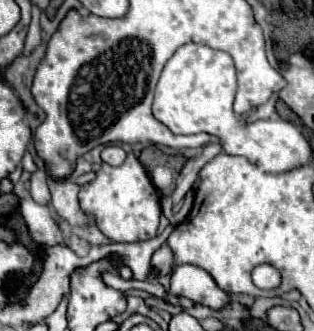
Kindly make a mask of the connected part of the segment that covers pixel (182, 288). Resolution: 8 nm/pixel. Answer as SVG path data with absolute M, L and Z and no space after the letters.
M193 265L176 266L172 274L172 293L188 297L196 305L206 305L214 311L230 303L230 295L224 293L216 281L200 267Z

